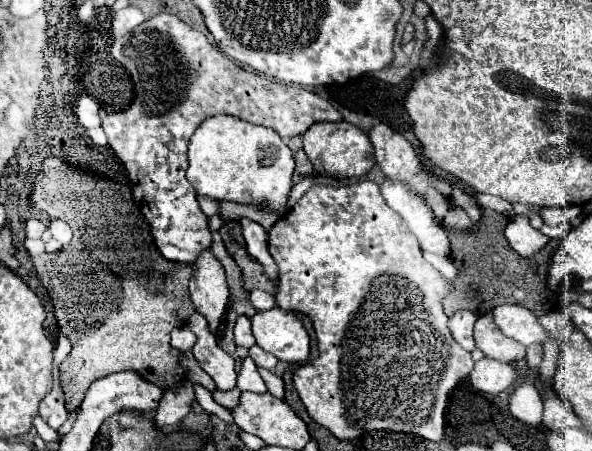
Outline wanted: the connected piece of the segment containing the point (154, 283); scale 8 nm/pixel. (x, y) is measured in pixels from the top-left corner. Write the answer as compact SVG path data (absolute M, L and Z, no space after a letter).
M94 142L86 144L78 152L62 150L62 156L46 156L46 164L42 164L42 168L38 168L38 176L34 176L34 206L58 220L45 225L40 220L28 219L24 247L52 298L62 332L72 340L70 356L59 365L60 384L70 412L78 410L94 380L112 372L136 370L162 390L184 380L184 370L178 366L182 352L170 346L170 332L172 328L186 324L186 320L196 312L188 292L190 264L174 264L158 252L150 234L150 224L140 214L132 198L132 188L126 186L128 182L128 172L116 154L110 148L96 146Z

